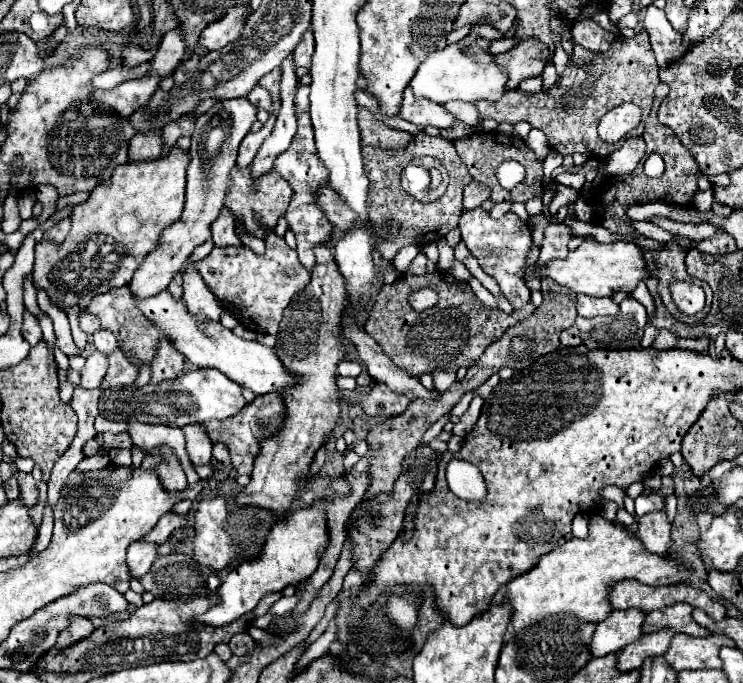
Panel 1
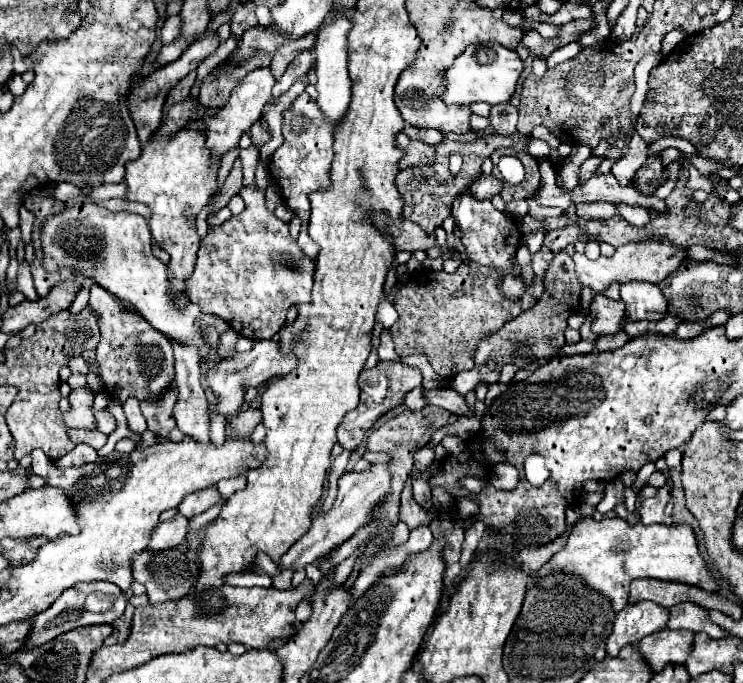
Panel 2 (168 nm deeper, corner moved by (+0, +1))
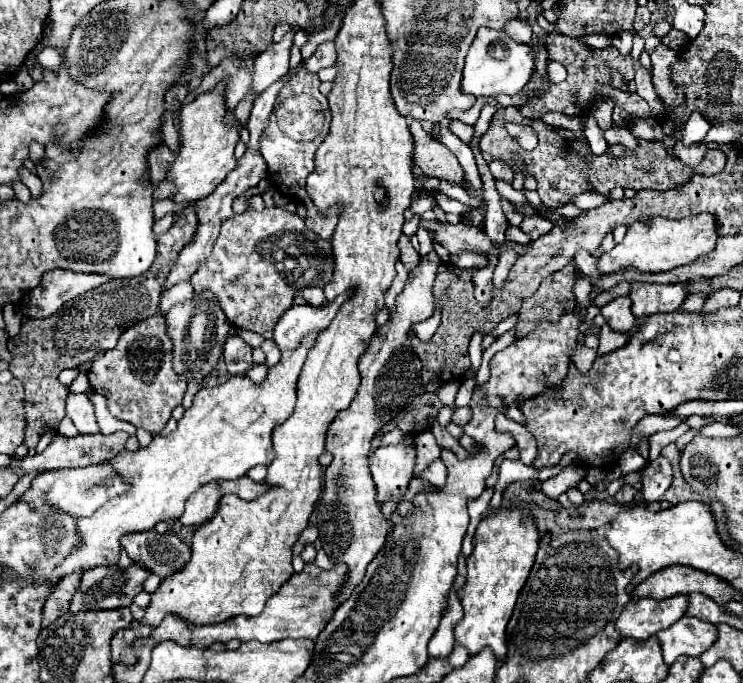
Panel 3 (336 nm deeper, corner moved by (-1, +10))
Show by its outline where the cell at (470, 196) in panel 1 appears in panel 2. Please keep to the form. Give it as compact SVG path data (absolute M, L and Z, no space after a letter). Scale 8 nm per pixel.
M482 175L470 185L470 193L480 199L492 199L494 195L500 193L500 189L502 189L502 181L498 181L492 175Z

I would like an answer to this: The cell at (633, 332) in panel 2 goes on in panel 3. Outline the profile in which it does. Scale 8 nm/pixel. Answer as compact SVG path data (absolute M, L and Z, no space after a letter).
M603 324L601 328L601 336L599 336L599 348L597 348L597 354L609 354L613 350L619 350L625 346L625 342L629 340L629 334L613 334L613 330Z

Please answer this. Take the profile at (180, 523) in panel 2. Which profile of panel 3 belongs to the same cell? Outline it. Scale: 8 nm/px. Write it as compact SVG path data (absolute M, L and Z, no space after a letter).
M219 482L205 484L201 490L193 494L193 498L189 498L187 502L189 508L185 508L185 514L181 516L181 524L193 526L193 524L207 522L209 518L213 518L213 512L217 512L219 500L221 500Z

